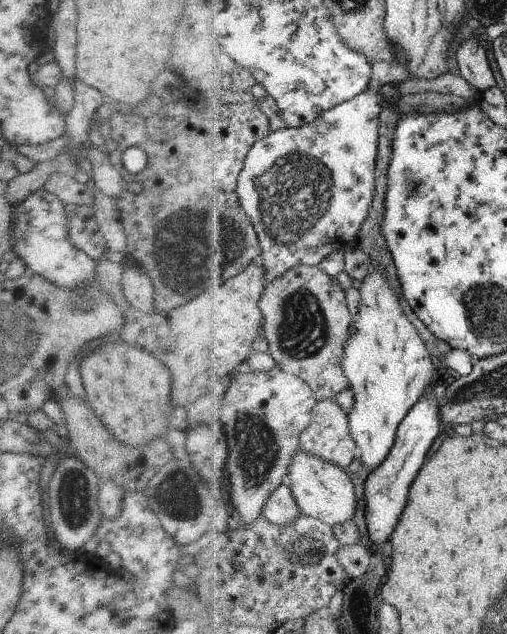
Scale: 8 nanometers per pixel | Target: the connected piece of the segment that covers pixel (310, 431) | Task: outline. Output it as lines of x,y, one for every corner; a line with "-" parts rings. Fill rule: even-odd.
337,399
320,400
313,411
311,425
302,435
301,447
310,454
349,467
359,456
358,443
352,432
351,413
345,410

